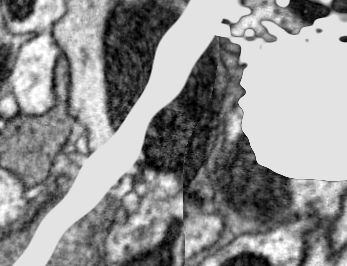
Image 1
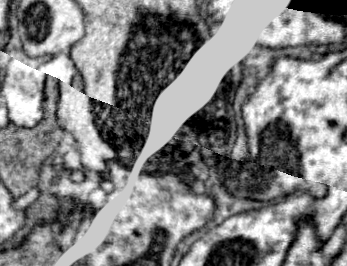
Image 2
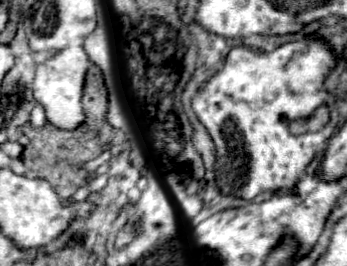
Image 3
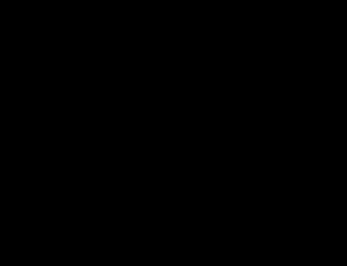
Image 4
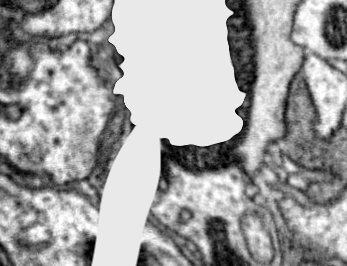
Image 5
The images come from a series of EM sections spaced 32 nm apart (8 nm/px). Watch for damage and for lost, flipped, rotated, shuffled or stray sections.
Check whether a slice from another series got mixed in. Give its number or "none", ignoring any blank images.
none

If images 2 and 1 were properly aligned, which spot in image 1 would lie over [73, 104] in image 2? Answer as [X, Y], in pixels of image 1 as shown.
[88, 94]

